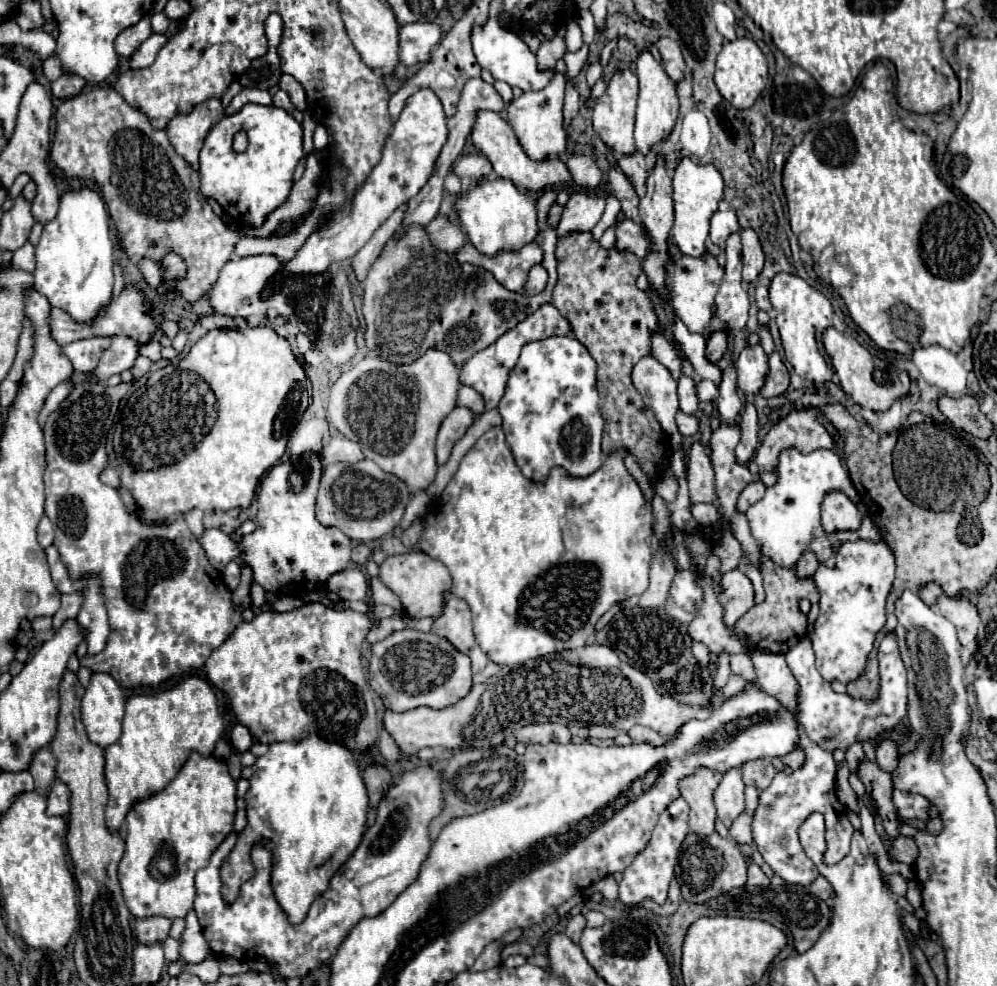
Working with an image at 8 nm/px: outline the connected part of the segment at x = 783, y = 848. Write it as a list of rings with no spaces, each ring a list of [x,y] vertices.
[[[801,734],[801,748],[807,756],[805,766],[791,774],[779,772],[773,778],[773,782],[765,790],[761,790],[759,806],[753,816],[753,840],[763,860],[771,866],[771,870],[779,878],[783,878],[787,884],[809,886],[821,874],[799,844],[799,834],[797,834],[799,826],[813,812],[831,814],[831,834],[839,836],[839,858],[849,854],[849,844],[851,844],[851,836],[855,830],[847,818],[847,808],[835,796],[837,768],[833,762],[833,754],[827,754],[827,750],[819,750],[819,746],[815,746],[805,734]]]

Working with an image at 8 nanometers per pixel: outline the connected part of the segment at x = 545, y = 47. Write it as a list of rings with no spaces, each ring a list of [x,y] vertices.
[[[555,36],[555,38],[541,43],[539,50],[537,50],[539,72],[553,70],[557,58],[563,58],[563,52],[565,52],[564,36]]]

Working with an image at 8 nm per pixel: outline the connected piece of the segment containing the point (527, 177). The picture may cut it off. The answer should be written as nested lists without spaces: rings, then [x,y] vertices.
[[[479,112],[477,114],[475,126],[471,130],[471,138],[473,138],[475,148],[483,156],[487,156],[491,160],[497,176],[511,180],[519,190],[541,192],[541,190],[547,190],[551,186],[559,186],[559,188],[567,188],[567,190],[573,188],[573,176],[571,176],[569,168],[559,158],[547,158],[547,162],[535,162],[535,160],[531,160],[525,154],[523,146],[519,144],[519,140],[517,140],[513,128],[509,126],[509,122],[503,120],[495,112]]]

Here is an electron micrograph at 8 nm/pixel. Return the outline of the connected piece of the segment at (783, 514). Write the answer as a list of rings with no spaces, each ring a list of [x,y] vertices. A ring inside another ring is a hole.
[[[787,448],[779,454],[779,462],[775,466],[777,480],[773,486],[767,486],[765,496],[755,502],[747,512],[749,528],[753,538],[763,550],[763,556],[771,558],[781,568],[795,568],[799,558],[809,550],[815,554],[817,562],[823,566],[833,568],[835,566],[835,554],[845,542],[853,540],[869,540],[869,542],[881,542],[881,534],[873,520],[865,516],[861,526],[857,530],[845,530],[845,532],[831,532],[827,534],[821,526],[819,506],[823,500],[823,494],[827,490],[843,490],[853,502],[859,502],[859,494],[843,468],[839,456],[831,450],[815,450],[811,454],[801,454],[795,448]]]

